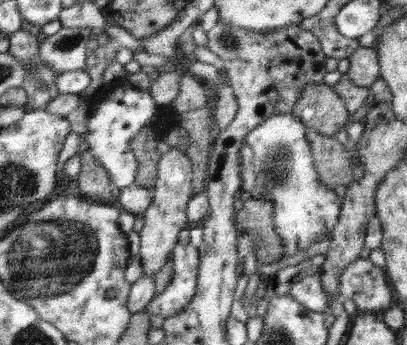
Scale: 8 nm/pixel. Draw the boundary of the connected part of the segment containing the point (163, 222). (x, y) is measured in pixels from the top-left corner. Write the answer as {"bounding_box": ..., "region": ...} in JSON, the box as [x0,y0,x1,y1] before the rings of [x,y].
{"bounding_box":[137,148,192,276],"region":[[[172,148],[160,160],[160,178],[153,188],[153,204],[145,211],[146,225],[142,230],[142,246],[137,249],[143,258],[145,275],[156,276],[168,267],[172,254],[179,245],[179,236],[187,224],[187,202],[192,198],[192,168],[189,157],[180,148]]]}

